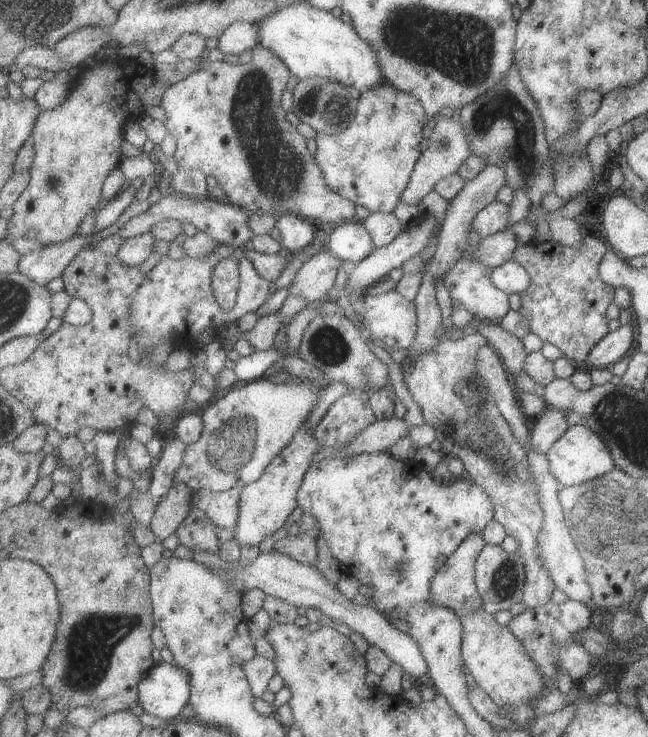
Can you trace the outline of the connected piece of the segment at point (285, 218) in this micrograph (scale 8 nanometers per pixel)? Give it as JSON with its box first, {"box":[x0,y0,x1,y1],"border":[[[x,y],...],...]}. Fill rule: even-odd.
{"box":[276,213,316,254],"border":[[[295,213],[279,215],[276,226],[286,252],[296,254],[315,240],[316,226]]]}

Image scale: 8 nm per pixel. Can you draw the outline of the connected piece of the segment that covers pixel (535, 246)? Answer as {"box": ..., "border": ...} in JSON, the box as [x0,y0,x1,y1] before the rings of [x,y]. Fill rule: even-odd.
{"box":[511,234,614,365],"border":[[[600,234],[582,237],[584,239],[579,249],[559,246],[555,241],[550,240],[519,245],[514,248],[511,255],[511,260],[519,263],[530,276],[528,287],[518,294],[521,300],[519,314],[527,320],[530,332],[540,338],[543,343],[548,342],[556,346],[562,356],[566,356],[575,365],[584,364],[589,350],[609,332],[607,330],[606,308],[614,299],[614,288],[605,284],[598,275],[599,263],[608,246]]]}

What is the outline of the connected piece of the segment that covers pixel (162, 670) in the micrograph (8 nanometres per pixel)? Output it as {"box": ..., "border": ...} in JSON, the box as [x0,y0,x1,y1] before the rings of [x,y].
{"box":[139,662,191,718],"border":[[[161,662],[142,680],[139,704],[144,712],[159,718],[175,718],[190,704],[191,691],[190,673],[175,662]]]}

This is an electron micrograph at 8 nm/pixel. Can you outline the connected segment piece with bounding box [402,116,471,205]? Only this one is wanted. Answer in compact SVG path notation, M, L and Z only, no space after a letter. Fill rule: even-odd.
M443 117L437 122L432 135L429 138L429 146L424 150L410 183L402 194L402 203L408 205L419 204L431 191L435 190L436 184L447 176L455 174L459 165L467 156L471 155L470 145L466 143L459 120L453 121L451 117Z

